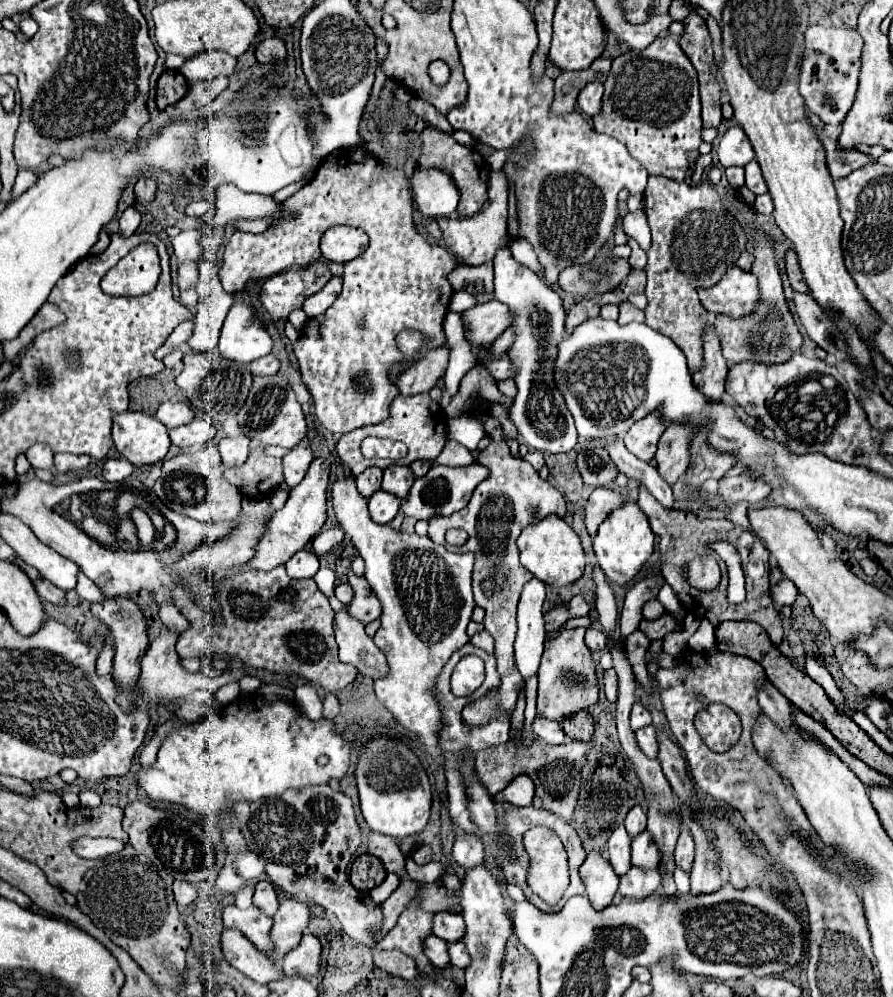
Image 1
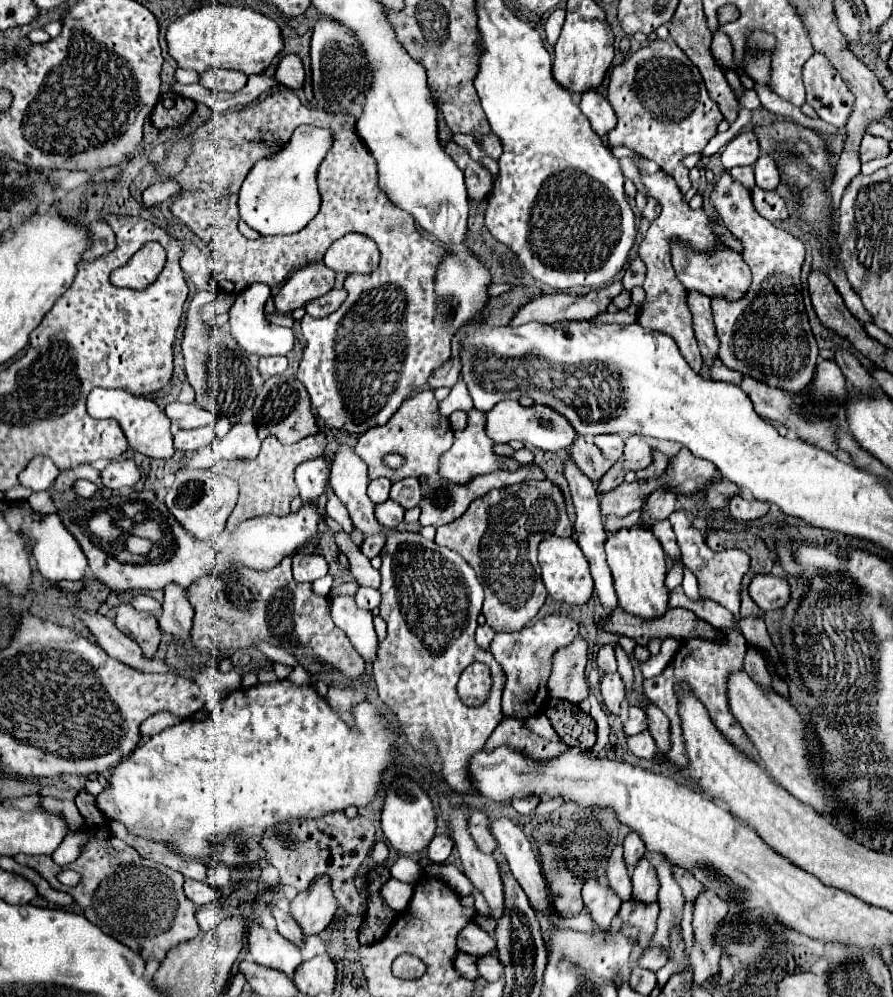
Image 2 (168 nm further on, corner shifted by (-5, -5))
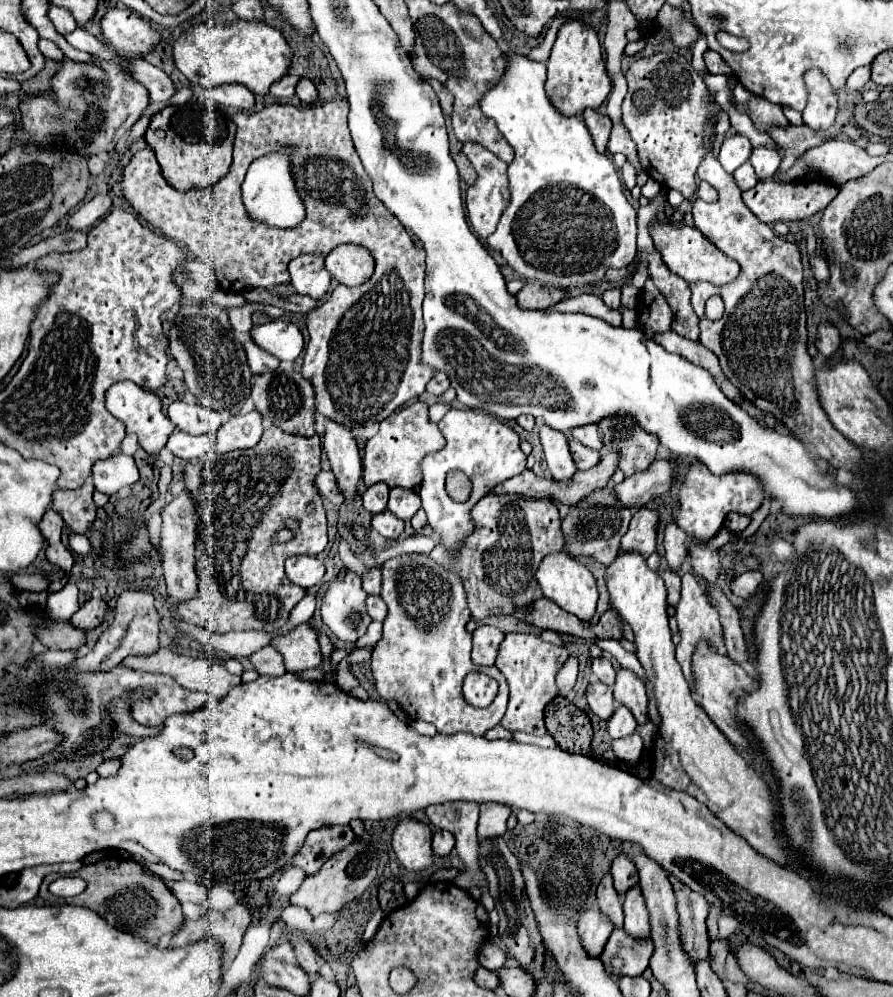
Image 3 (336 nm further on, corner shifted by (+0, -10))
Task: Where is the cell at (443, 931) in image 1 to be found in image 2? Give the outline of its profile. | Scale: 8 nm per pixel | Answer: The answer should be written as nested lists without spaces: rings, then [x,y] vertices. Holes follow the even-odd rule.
[[[470,923],[468,927],[464,927],[464,931],[460,931],[458,947],[464,953],[470,953],[474,957],[484,957],[484,955],[492,955],[496,951],[496,941],[476,923]]]

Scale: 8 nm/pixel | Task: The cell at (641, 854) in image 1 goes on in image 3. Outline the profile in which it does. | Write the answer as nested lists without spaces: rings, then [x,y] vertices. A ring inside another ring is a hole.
[[[633,886],[631,890],[625,892],[625,930],[631,936],[641,936],[645,938],[649,934],[649,912],[643,900],[643,892],[639,886]]]

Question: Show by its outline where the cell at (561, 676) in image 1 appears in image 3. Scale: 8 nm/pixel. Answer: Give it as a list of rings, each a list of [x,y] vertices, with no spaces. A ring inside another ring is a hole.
[[[569,656],[569,660],[561,666],[561,670],[557,672],[557,688],[559,688],[559,694],[563,698],[567,698],[575,686],[575,680],[577,680],[577,658],[575,656]]]

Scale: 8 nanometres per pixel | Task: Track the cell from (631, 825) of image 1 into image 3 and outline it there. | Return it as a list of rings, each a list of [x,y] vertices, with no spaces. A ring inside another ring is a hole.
[[[619,854],[613,860],[611,876],[613,876],[613,884],[615,884],[617,892],[625,892],[627,888],[631,888],[631,886],[635,886],[639,882],[637,868],[635,868],[635,864],[631,862],[631,858],[627,854]]]

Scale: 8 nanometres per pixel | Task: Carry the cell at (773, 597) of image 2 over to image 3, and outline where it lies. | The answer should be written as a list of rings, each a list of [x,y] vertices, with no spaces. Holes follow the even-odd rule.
[[[751,570],[751,572],[745,572],[739,578],[735,578],[731,582],[731,590],[733,590],[733,594],[737,594],[737,596],[747,600],[757,592],[761,582],[763,582],[763,574],[759,570]]]

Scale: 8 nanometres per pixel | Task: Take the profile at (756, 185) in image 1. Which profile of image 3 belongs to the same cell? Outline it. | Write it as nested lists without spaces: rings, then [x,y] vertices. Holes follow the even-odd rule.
[[[755,148],[751,158],[749,158],[751,166],[755,168],[755,174],[759,180],[767,180],[767,178],[773,178],[773,174],[777,172],[779,168],[779,154],[777,150],[769,150],[769,148]]]

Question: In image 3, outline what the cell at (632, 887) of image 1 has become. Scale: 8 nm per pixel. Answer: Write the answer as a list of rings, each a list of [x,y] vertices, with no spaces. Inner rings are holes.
[[[615,928],[599,958],[609,974],[639,976],[649,966],[651,954],[651,938],[633,938],[623,928]]]

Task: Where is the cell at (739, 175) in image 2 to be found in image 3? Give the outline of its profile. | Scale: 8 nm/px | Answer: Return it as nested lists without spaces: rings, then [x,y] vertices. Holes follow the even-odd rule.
[[[745,162],[741,168],[737,168],[737,170],[733,172],[733,178],[735,178],[735,182],[737,182],[737,186],[739,186],[741,190],[749,190],[749,188],[753,188],[753,186],[757,184],[753,166],[751,166],[749,162]]]

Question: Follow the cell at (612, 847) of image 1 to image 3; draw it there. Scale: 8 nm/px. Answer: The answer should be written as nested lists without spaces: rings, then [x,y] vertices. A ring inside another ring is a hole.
[[[605,874],[603,880],[599,882],[597,900],[599,900],[601,912],[609,916],[613,926],[623,926],[623,904],[619,900],[619,894],[617,894],[615,886],[613,886],[611,874]]]

